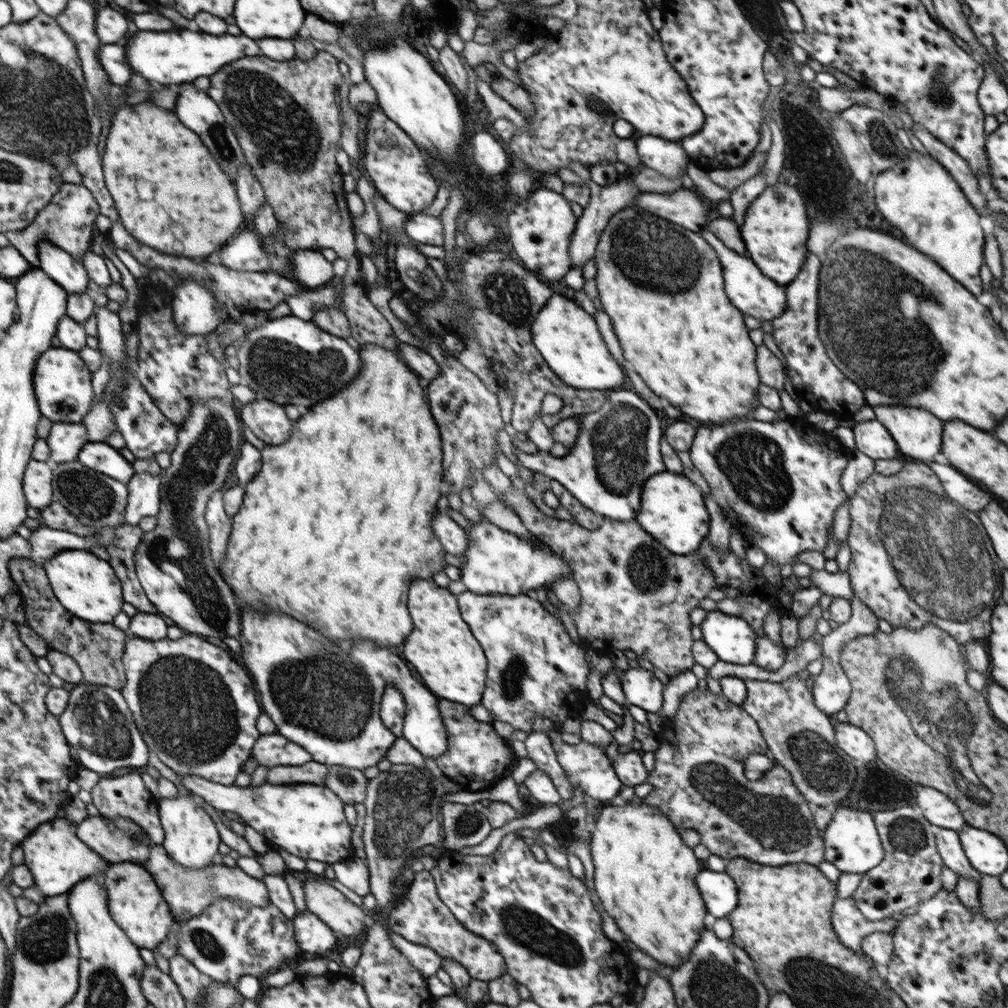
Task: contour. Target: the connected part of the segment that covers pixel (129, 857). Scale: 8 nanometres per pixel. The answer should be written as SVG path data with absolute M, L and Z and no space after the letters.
M88 815L84 821L77 824L78 836L91 849L94 849L102 858L111 864L118 862L132 862L143 865L150 856L154 844L149 834L134 820L130 818L106 818Z

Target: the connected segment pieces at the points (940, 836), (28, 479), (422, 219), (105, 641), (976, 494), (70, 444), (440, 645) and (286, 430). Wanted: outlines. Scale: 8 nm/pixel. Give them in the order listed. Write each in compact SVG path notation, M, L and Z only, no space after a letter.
M938 828L935 841L944 865L953 870L958 876L971 878L971 880L978 882L981 880L982 874L970 864L962 848L957 831Z
M32 460L25 470L24 493L30 506L44 509L52 502L52 470L46 462Z
M414 213L408 214L408 221L406 222L404 230L416 244L443 246L444 228L438 217Z
M10 559L9 570L18 584L26 608L26 625L42 637L49 649L70 656L83 672L85 683L114 687L121 690L126 685L123 666L124 646L129 633L124 633L112 623L85 622L74 616L53 593L47 572L42 565L30 559Z
M930 461L927 465L937 474L947 496L951 500L960 502L964 508L968 508L972 512L978 512L992 500L986 492L982 492L978 486L974 486L964 474L960 474L952 466Z
M53 423L47 436L50 461L53 464L62 464L76 461L79 452L89 441L86 427L80 423Z
M418 578L412 581L408 610L414 622L414 630L406 638L402 654L438 699L471 707L480 705L482 701L486 682L486 656L462 620L456 600L457 596L447 587L441 587L433 580Z
M256 398L240 408L241 418L246 427L250 428L266 445L279 445L289 439L295 422L288 419L283 405Z

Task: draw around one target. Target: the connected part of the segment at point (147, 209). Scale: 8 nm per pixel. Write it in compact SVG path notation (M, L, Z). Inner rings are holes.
M149 101L132 107L122 106L113 116L109 130L102 158L105 186L111 195L114 194L117 210L122 210L121 223L136 240L164 254L206 258L208 254L220 250L234 236L240 224L247 224L228 176L214 162L198 134L182 126L174 112L162 110Z

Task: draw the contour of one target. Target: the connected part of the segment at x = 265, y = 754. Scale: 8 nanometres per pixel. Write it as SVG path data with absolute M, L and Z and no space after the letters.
M278 733L260 735L252 756L258 765L269 770L278 766L298 767L312 761L312 756L302 746Z

